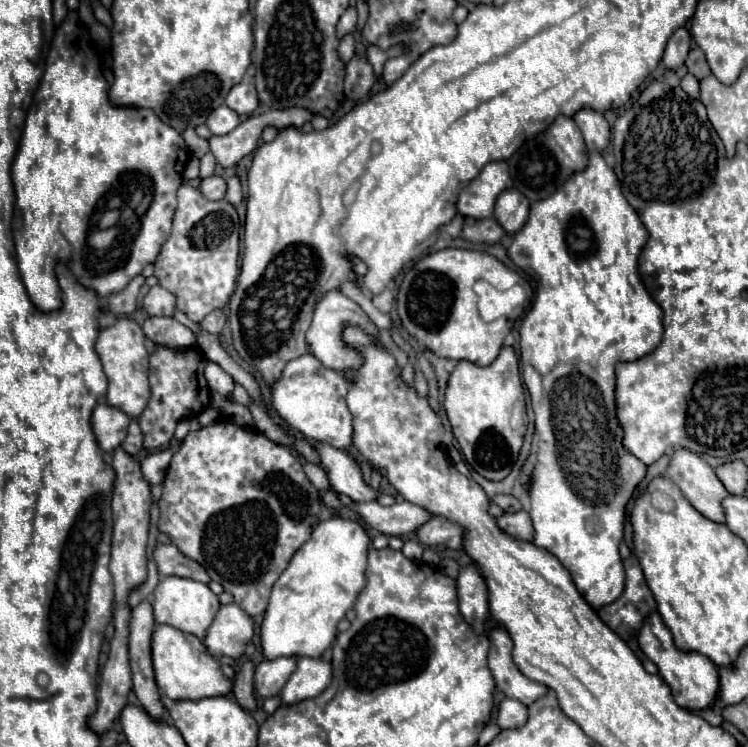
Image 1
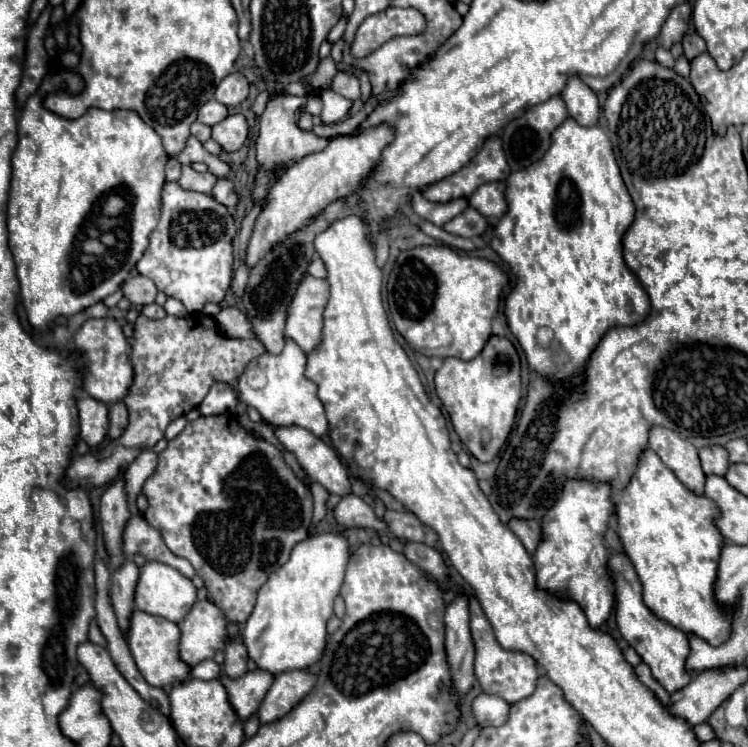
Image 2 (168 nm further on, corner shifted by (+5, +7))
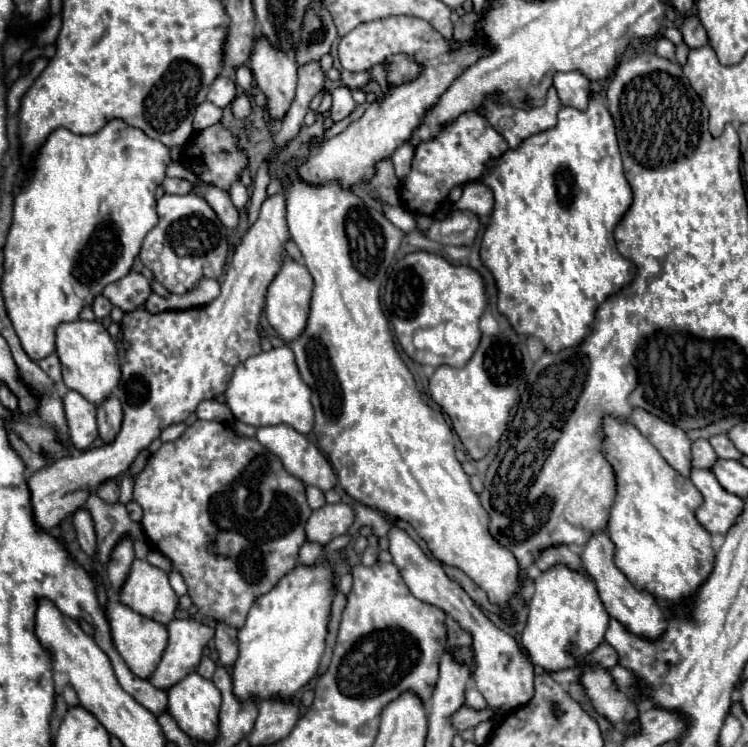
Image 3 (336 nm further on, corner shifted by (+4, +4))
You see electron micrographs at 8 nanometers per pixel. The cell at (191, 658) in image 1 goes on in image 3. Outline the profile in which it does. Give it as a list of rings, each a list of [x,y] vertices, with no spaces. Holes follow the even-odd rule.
[[[107,602],[105,616],[111,628],[111,636],[115,640],[115,648],[123,656],[125,664],[135,676],[147,680],[147,676],[151,676],[151,672],[155,670],[155,664],[159,664],[159,656],[163,656],[163,648],[167,646],[167,628],[151,618],[131,612],[131,608],[119,602]]]

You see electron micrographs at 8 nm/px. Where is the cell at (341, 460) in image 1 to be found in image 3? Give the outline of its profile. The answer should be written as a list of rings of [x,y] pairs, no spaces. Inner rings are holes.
[[[279,424],[279,426],[259,428],[257,434],[255,434],[255,438],[257,438],[269,452],[273,452],[273,454],[283,462],[283,466],[287,468],[287,472],[291,472],[291,476],[299,478],[301,482],[311,484],[311,486],[317,486],[317,488],[321,488],[323,492],[331,490],[331,488],[337,484],[337,476],[335,476],[331,464],[327,462],[327,458],[321,454],[321,450],[319,450],[305,434],[295,432],[291,426]]]

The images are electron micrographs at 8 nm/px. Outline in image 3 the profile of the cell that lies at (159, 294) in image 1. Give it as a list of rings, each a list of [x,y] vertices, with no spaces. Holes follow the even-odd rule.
[[[129,272],[121,280],[107,284],[103,288],[103,296],[109,298],[109,302],[123,312],[131,312],[135,308],[141,308],[147,302],[147,296],[151,294],[149,280],[139,272]]]

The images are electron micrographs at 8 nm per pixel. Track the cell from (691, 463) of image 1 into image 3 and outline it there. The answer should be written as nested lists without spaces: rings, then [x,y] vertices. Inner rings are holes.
[[[643,408],[631,410],[631,422],[639,428],[639,432],[659,450],[659,454],[679,474],[689,476],[689,472],[691,472],[691,440],[679,426],[667,424],[665,420],[657,418],[655,414],[651,414]]]

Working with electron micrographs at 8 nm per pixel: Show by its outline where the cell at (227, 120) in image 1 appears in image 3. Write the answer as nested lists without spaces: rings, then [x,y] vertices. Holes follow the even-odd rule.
[[[201,102],[197,108],[195,108],[195,114],[193,114],[193,128],[199,132],[203,128],[209,128],[213,124],[217,124],[221,120],[221,114],[223,110],[221,108],[215,108],[215,104],[211,102]]]

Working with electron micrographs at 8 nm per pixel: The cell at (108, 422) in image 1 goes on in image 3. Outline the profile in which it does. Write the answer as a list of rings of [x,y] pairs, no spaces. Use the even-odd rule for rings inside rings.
[[[69,390],[63,398],[69,436],[71,444],[77,450],[87,450],[91,442],[97,438],[97,424],[95,424],[95,406],[87,402],[79,392]]]

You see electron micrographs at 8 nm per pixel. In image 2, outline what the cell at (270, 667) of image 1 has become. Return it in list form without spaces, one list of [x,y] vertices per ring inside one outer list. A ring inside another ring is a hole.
[[[254,669],[238,679],[230,679],[230,677],[220,677],[220,679],[230,695],[230,703],[234,705],[236,713],[242,719],[248,719],[252,713],[258,711],[266,691],[274,681],[274,675],[264,669]]]

